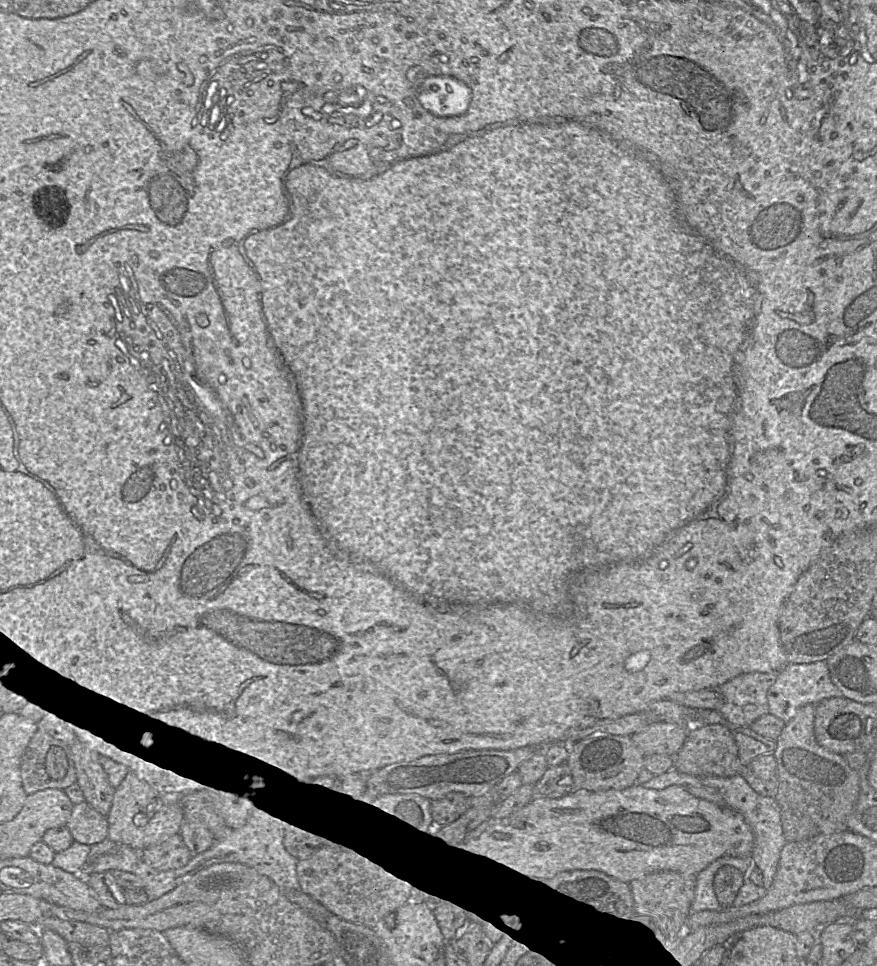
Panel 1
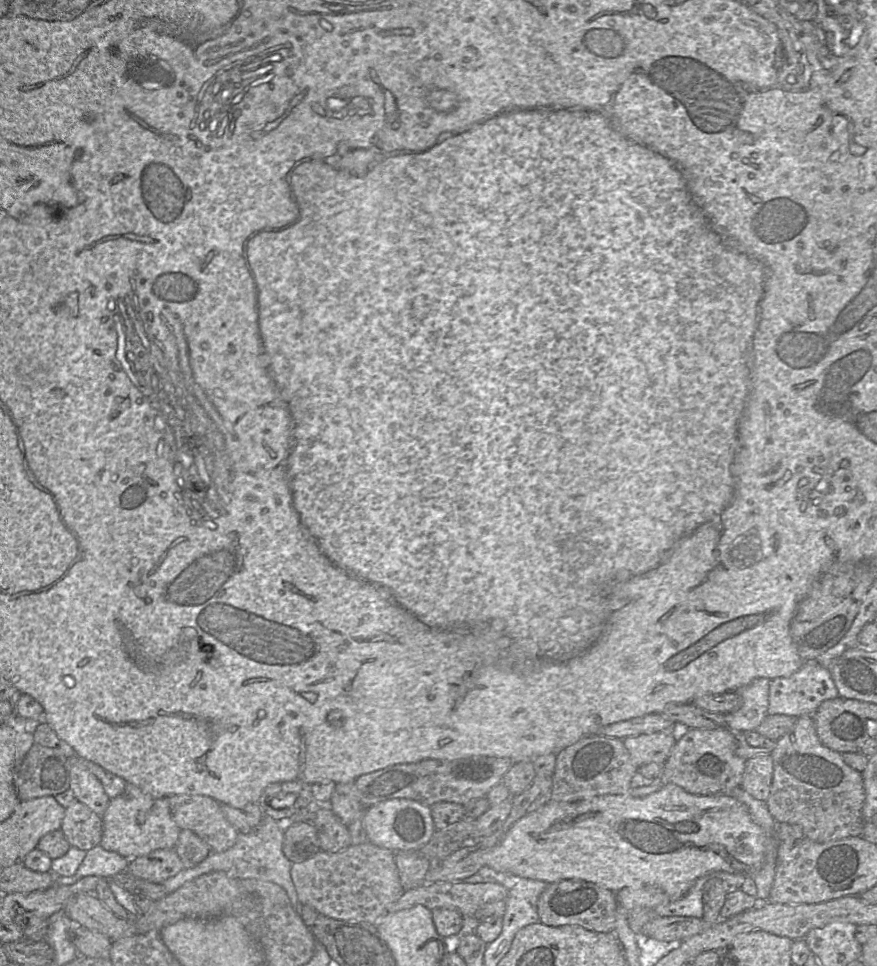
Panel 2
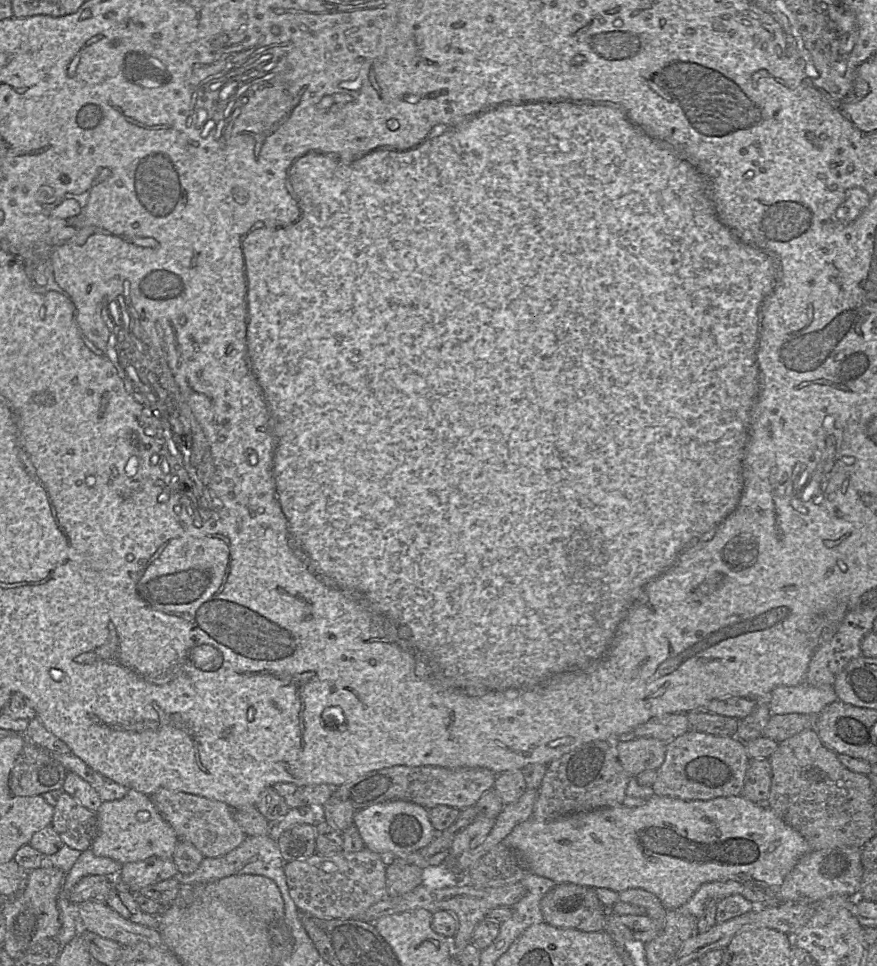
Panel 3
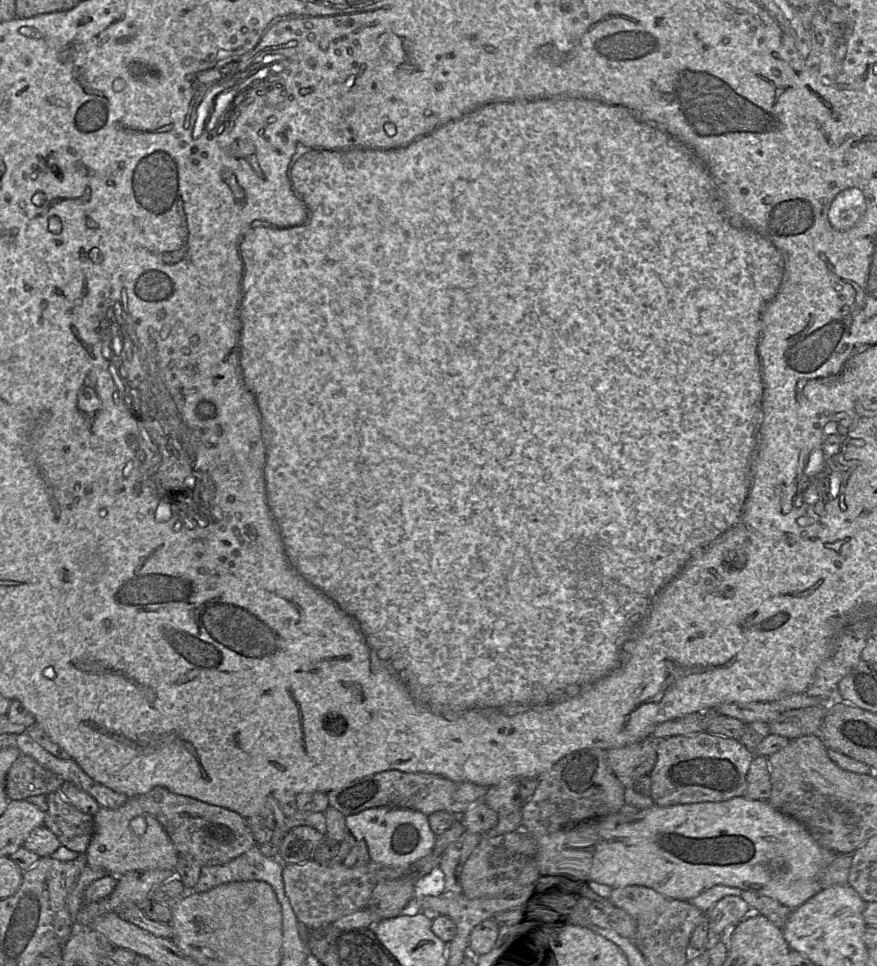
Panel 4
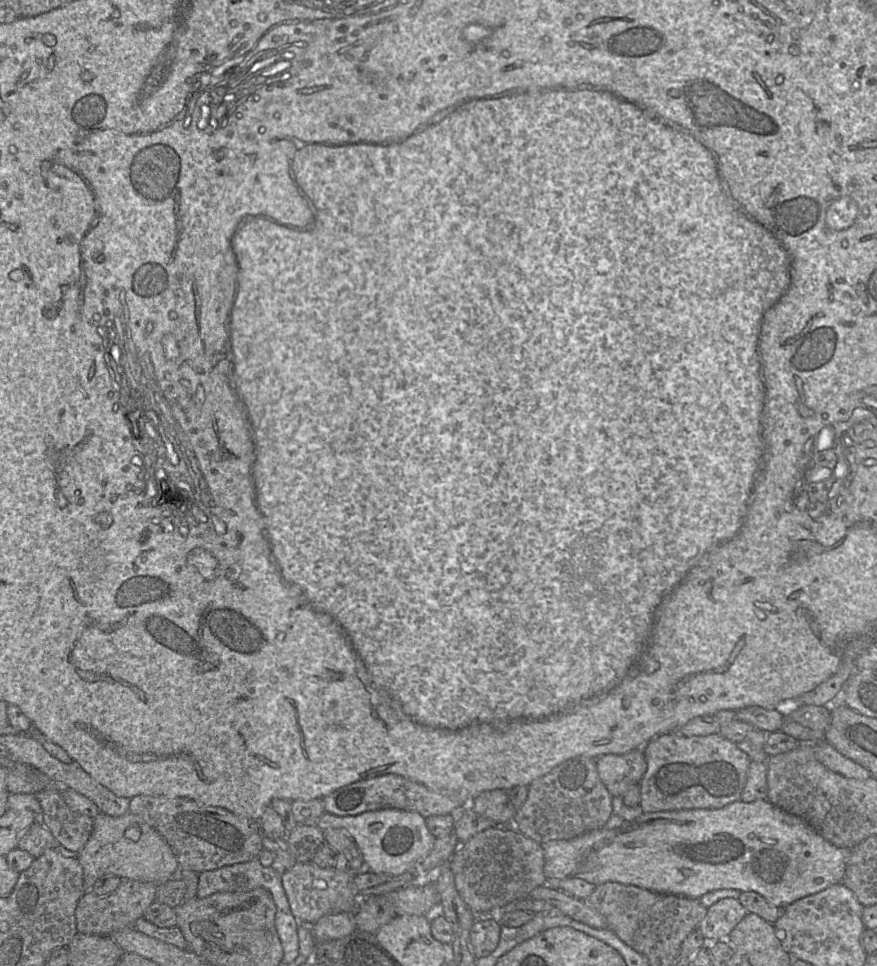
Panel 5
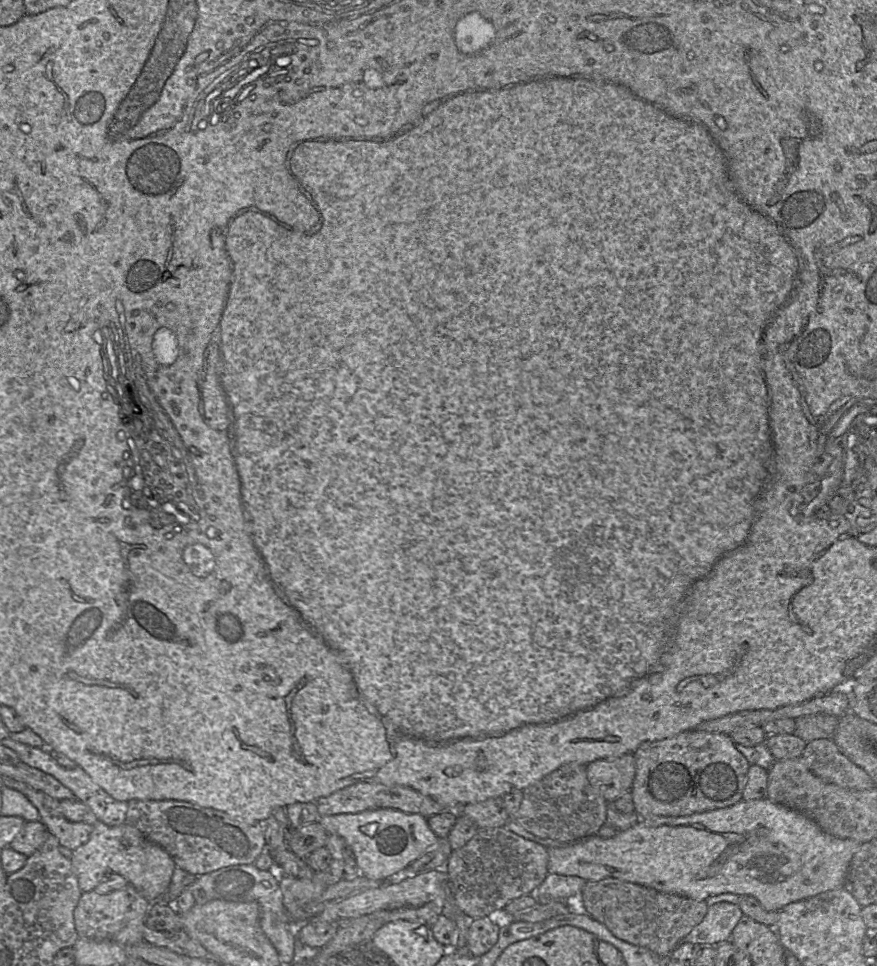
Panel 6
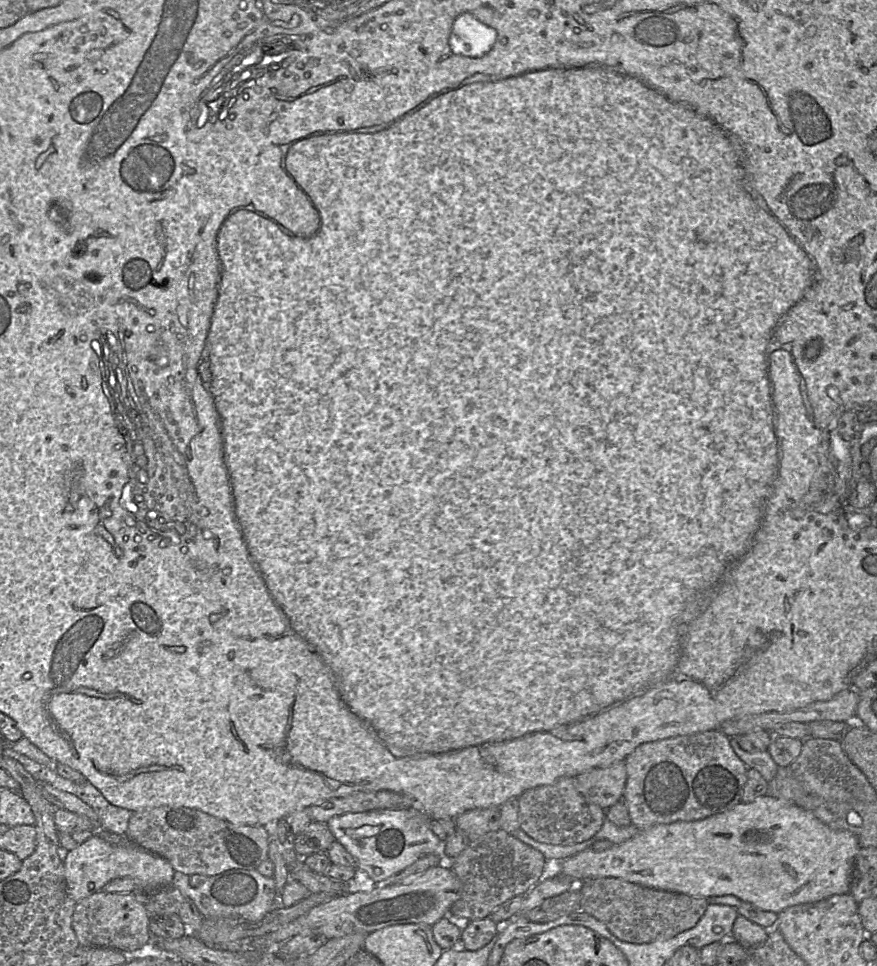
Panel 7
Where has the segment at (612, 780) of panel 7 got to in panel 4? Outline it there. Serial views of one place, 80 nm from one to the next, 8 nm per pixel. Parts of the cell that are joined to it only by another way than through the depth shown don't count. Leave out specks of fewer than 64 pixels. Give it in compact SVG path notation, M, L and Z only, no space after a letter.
M653 739L613 748L607 750L606 753L608 766L625 788L633 787L638 778L649 775L657 760Z

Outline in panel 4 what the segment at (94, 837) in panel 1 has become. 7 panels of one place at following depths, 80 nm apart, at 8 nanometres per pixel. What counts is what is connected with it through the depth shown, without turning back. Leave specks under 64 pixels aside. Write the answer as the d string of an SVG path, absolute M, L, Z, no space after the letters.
M60 789L47 795L48 810L45 812L44 825L58 838L61 845L84 855L95 831L94 817L83 813L70 804Z

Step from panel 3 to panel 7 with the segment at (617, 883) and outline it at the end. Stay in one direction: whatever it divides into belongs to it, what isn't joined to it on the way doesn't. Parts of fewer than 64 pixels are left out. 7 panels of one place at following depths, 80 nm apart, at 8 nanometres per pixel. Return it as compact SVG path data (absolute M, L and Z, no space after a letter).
M765 795L702 820L659 824L639 830L633 838L613 844L605 851L588 848L559 863L548 861L545 877L560 875L574 881L617 878L647 888L702 898L733 895L761 910L779 914L790 906L849 893L859 850L858 838L852 832L831 829L812 812L787 800Z

